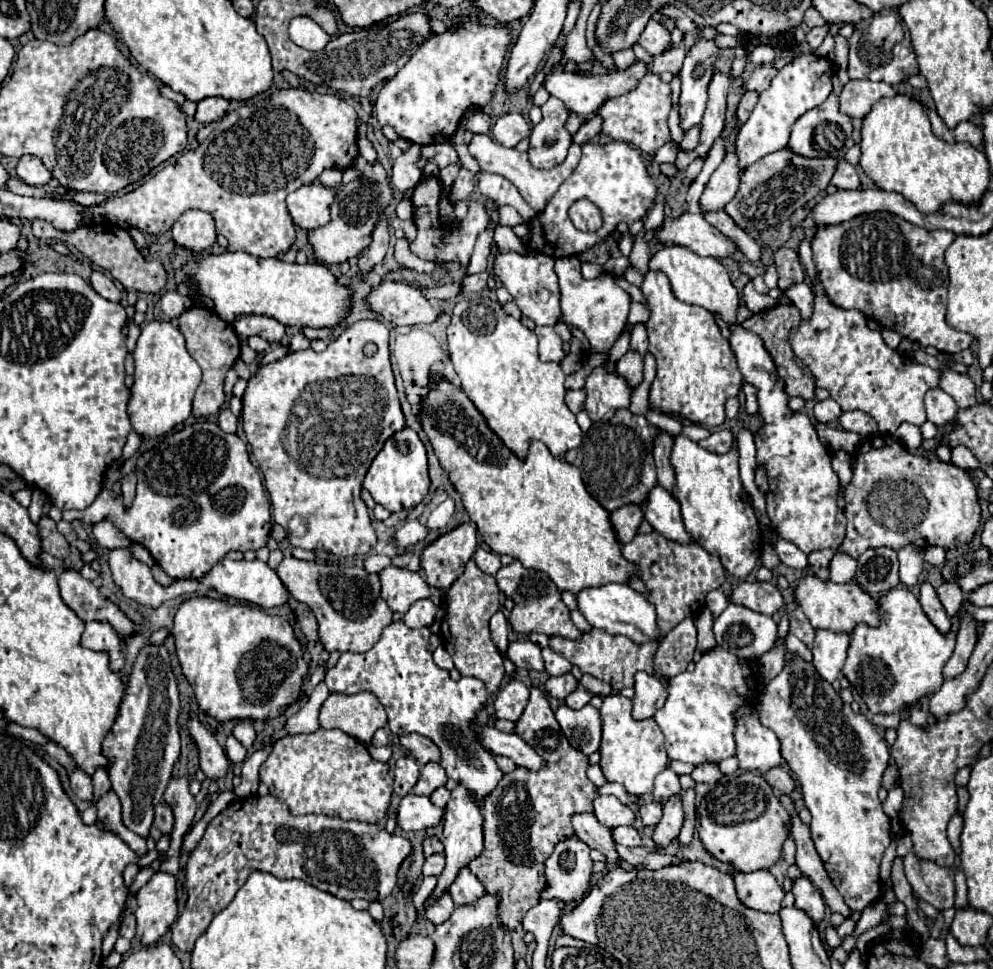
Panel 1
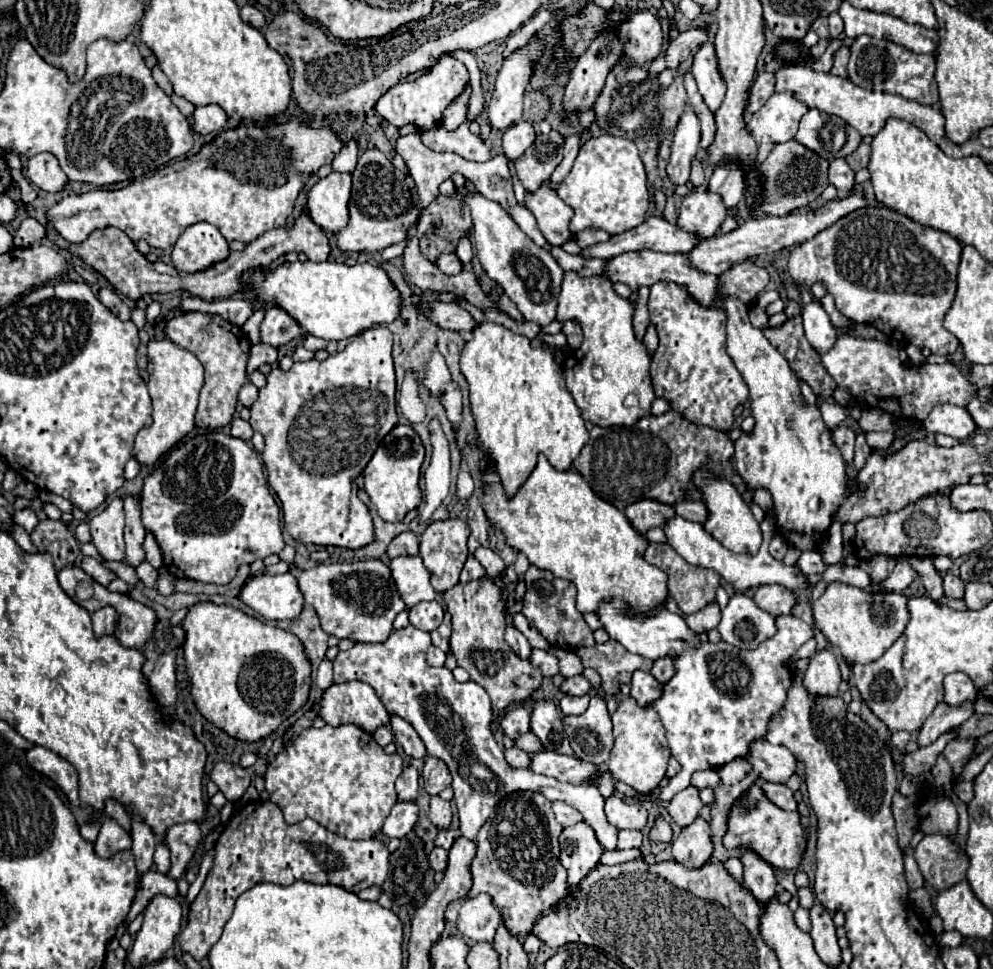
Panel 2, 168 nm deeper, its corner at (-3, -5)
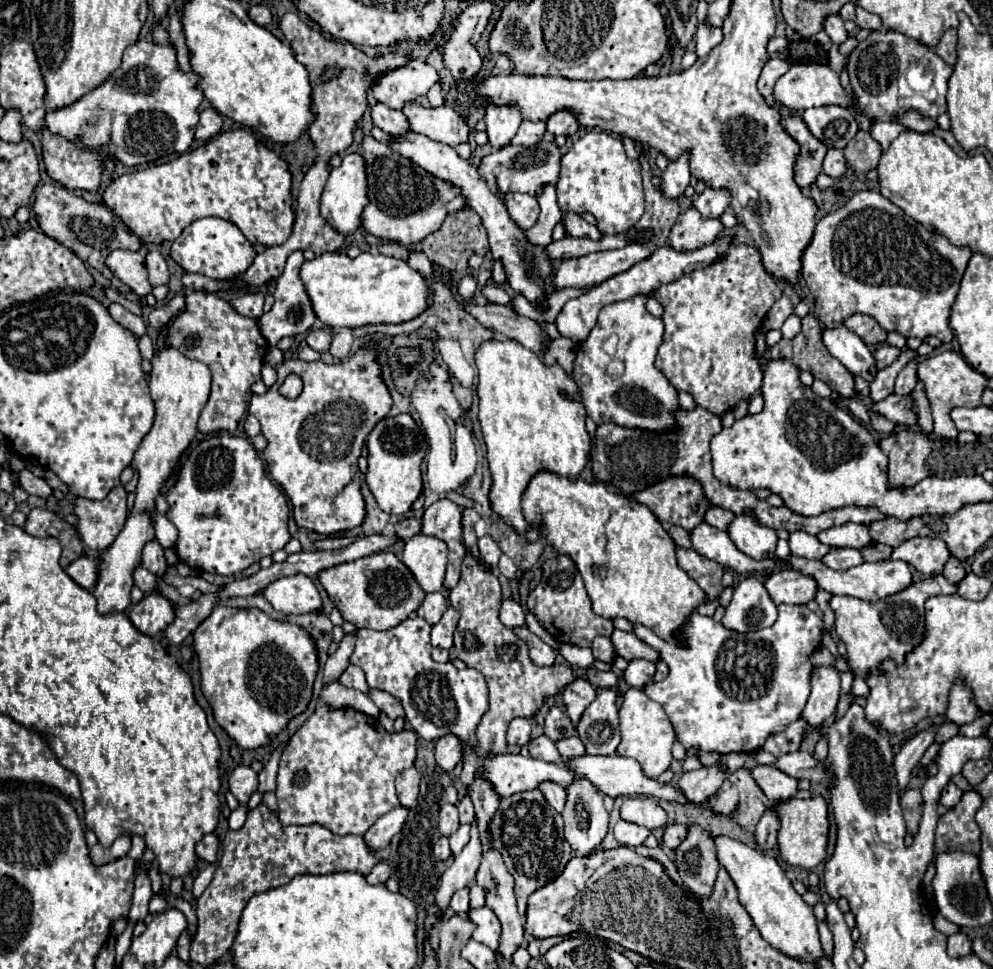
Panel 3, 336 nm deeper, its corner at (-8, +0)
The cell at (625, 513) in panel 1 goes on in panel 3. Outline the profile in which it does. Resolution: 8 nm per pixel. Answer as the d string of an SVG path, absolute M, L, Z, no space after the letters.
M670 477L636 493L634 499L646 505L660 523L680 525L686 531L694 529L704 519L704 509L710 507L700 485L690 477Z

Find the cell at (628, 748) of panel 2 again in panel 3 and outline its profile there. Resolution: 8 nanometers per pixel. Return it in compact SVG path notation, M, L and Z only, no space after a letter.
M628 689L624 693L624 703L620 707L620 731L622 741L616 749L622 757L632 757L642 765L642 771L646 777L656 779L660 773L664 773L672 763L672 745L676 741L672 723L668 721L662 705L652 701L642 689Z

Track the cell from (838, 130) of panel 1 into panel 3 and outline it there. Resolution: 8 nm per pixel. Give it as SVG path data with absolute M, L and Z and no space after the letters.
M838 105L806 109L802 119L810 133L820 139L828 149L844 149L846 143L858 133L854 115Z

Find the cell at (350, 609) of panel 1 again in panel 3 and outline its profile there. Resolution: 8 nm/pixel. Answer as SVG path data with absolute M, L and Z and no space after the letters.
M380 551L350 563L340 563L318 573L322 587L326 589L334 607L342 613L344 621L354 623L358 629L388 631L414 613L424 599L422 589L410 575L408 567L390 551Z

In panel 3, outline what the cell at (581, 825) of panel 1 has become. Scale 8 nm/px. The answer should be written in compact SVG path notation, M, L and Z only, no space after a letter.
M544 783L540 785L540 791L544 793L548 805L552 805L558 813L564 811L564 805L566 805L566 791L560 789L560 785L552 785L552 783Z

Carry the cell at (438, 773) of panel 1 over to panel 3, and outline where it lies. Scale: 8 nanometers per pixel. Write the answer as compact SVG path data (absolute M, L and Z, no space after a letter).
M440 737L436 741L436 763L442 771L450 773L460 761L460 741L456 737Z

